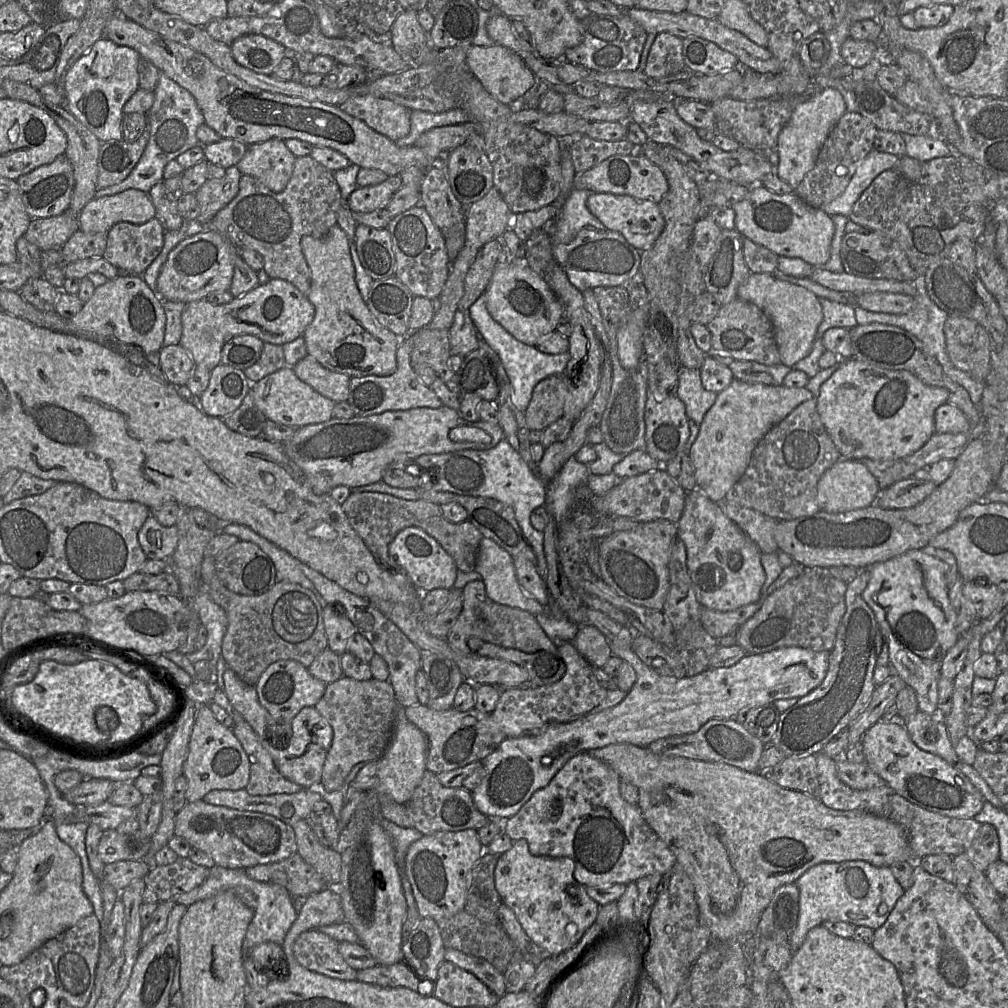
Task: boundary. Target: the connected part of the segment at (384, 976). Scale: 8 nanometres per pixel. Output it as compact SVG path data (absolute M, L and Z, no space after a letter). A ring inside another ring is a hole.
M403 961L391 965L376 965L360 969L357 972L356 980L380 987L410 988L423 996L432 996L435 988L433 980L418 977Z

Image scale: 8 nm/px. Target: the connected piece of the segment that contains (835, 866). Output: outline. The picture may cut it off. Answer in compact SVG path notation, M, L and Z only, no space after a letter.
M863 860L823 862L806 870L795 882L799 891L799 914L790 937L792 953L802 945L807 933L825 921L840 921L852 926L881 927L905 889L889 867L877 867Z

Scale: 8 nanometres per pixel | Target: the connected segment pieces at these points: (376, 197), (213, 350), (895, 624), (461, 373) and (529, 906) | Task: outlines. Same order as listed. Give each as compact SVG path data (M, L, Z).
M400 175L389 176L384 182L376 185L358 187L354 190L345 205L352 213L368 213L385 209L394 193L403 185Z
M271 279L226 304L213 305L204 299L185 304L181 314L180 345L189 353L196 366L211 371L221 364L225 343L238 335L253 335L264 343L283 345L301 337L313 321L315 308L307 296L290 282Z
M912 549L875 563L868 570L869 581L862 597L873 610L887 642L892 673L914 690L920 711L937 715L942 659L960 637L949 600L944 563L924 550Z
M480 349L462 359L460 369L455 373L460 395L475 395L482 400L495 401L498 388L493 378L489 360Z
M524 839L514 841L512 847L499 856L495 868L496 890L502 902L514 912L525 933L543 955L557 956L570 949L596 922L600 905L589 897L586 886L576 881L574 869L574 862L568 857L533 856Z

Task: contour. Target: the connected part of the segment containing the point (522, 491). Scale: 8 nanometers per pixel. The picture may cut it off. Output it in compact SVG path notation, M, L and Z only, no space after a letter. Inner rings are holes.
M504 438L491 449L421 455L413 463L420 469L419 488L464 496L492 498L513 508L515 518L535 553L537 572L544 580L546 579L544 533L536 530L530 521L531 513L536 508L545 506L546 502L547 485L536 473L536 465L532 467L526 463Z

